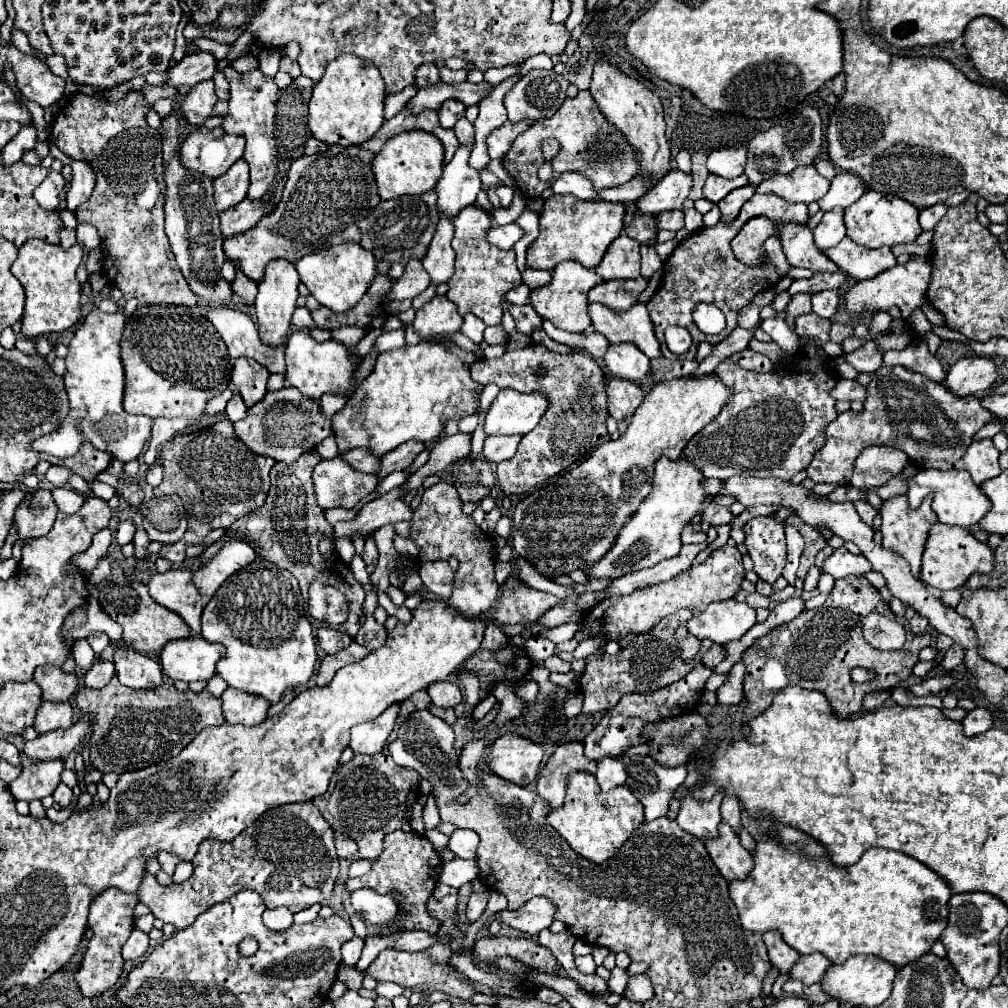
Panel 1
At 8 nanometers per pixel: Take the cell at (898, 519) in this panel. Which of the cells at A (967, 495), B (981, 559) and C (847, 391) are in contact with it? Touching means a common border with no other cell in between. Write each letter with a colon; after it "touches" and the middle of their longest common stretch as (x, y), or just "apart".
A: touches (920, 504)
B: touches (923, 548)
C: apart

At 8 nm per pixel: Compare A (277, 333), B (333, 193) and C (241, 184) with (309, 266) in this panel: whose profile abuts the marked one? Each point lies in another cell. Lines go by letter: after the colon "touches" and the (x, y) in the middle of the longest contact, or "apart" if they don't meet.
A: touches (297, 272)
B: touches (326, 248)
C: apart

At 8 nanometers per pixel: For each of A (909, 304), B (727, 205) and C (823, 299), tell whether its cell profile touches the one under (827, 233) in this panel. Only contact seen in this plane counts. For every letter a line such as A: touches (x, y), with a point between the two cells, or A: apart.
A: apart
B: apart
C: apart

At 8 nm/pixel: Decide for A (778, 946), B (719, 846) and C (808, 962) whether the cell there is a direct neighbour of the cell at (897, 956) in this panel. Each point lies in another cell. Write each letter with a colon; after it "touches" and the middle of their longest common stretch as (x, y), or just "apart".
A: touches (783, 939)
B: touches (749, 873)
C: touches (820, 953)

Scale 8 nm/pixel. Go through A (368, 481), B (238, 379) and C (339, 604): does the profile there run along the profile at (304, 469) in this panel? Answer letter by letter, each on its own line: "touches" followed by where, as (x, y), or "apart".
A: touches (314, 488)
B: apart
C: touches (320, 581)

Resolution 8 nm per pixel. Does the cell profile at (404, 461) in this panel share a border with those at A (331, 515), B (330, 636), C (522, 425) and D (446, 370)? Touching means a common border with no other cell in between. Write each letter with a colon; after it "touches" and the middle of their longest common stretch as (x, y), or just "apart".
A: apart
B: apart
C: apart
D: touches (403, 443)

